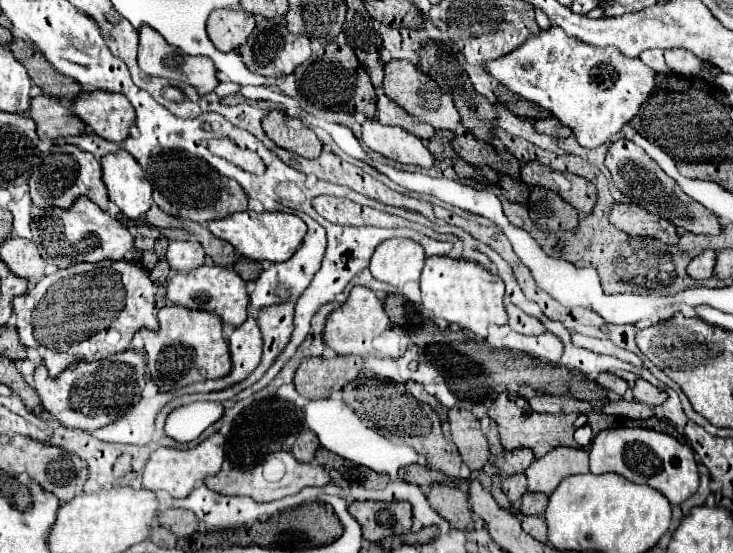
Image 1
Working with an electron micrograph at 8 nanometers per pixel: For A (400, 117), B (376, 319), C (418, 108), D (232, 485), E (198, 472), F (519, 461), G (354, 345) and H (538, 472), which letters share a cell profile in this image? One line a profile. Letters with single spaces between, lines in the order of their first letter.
A
B G
C
D
E
F
H

